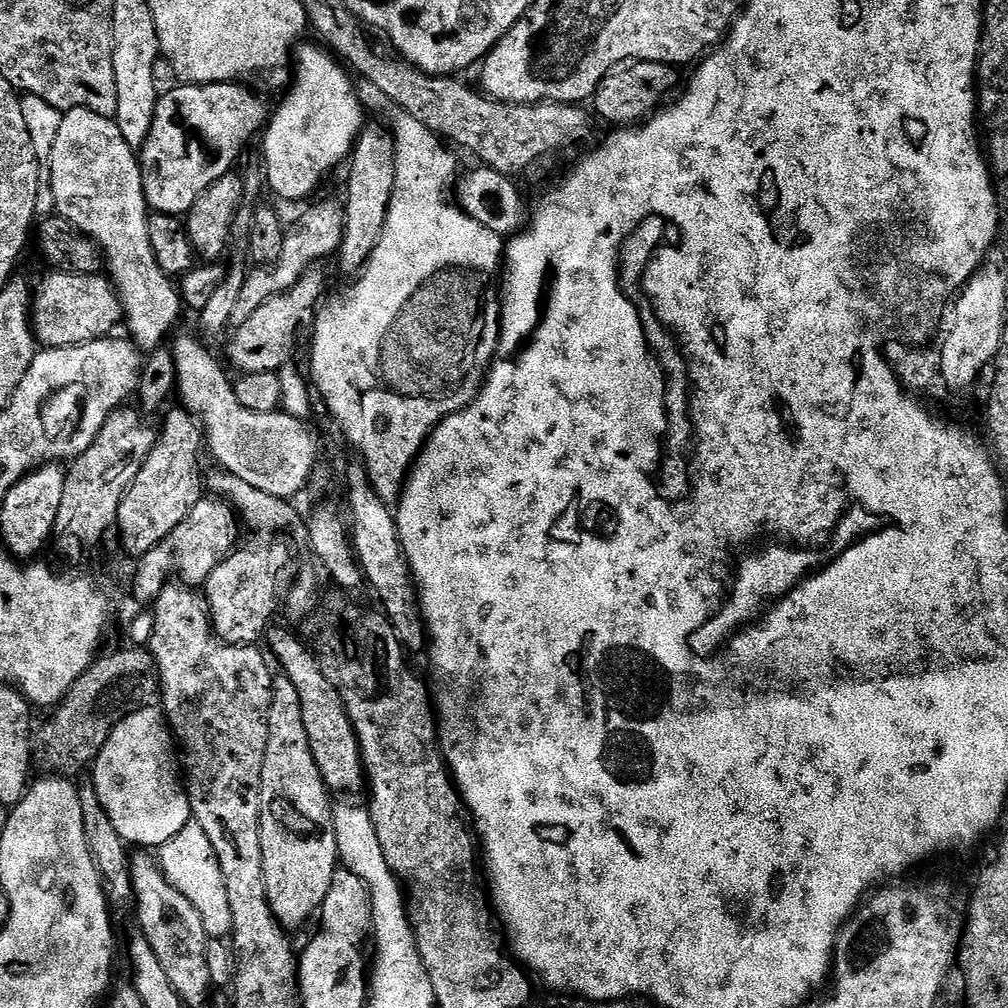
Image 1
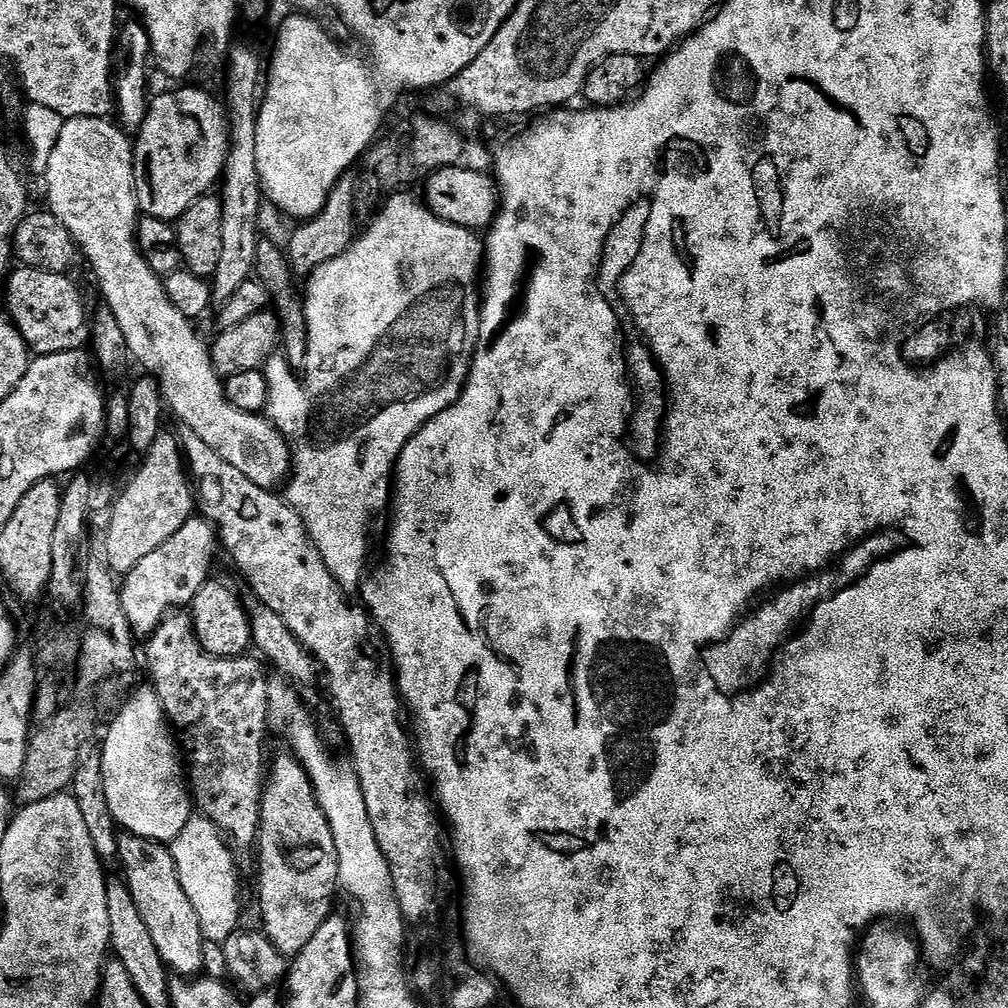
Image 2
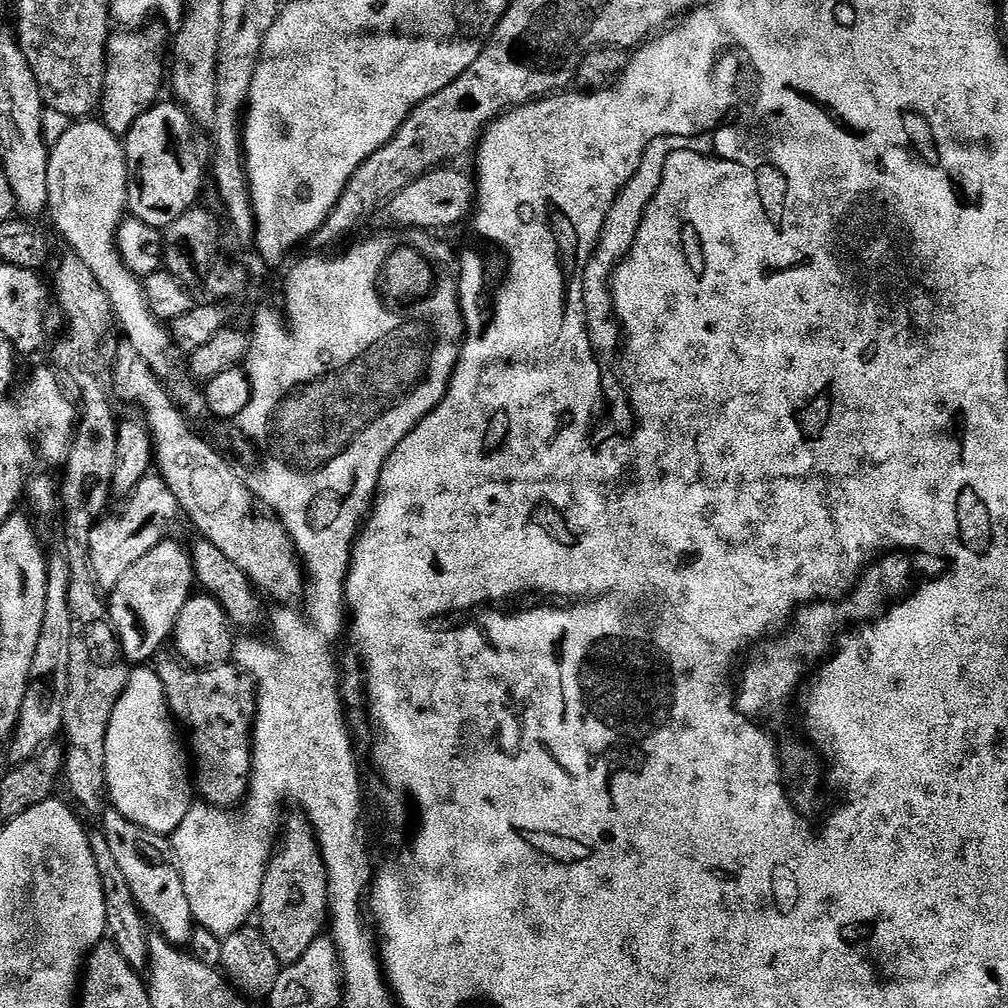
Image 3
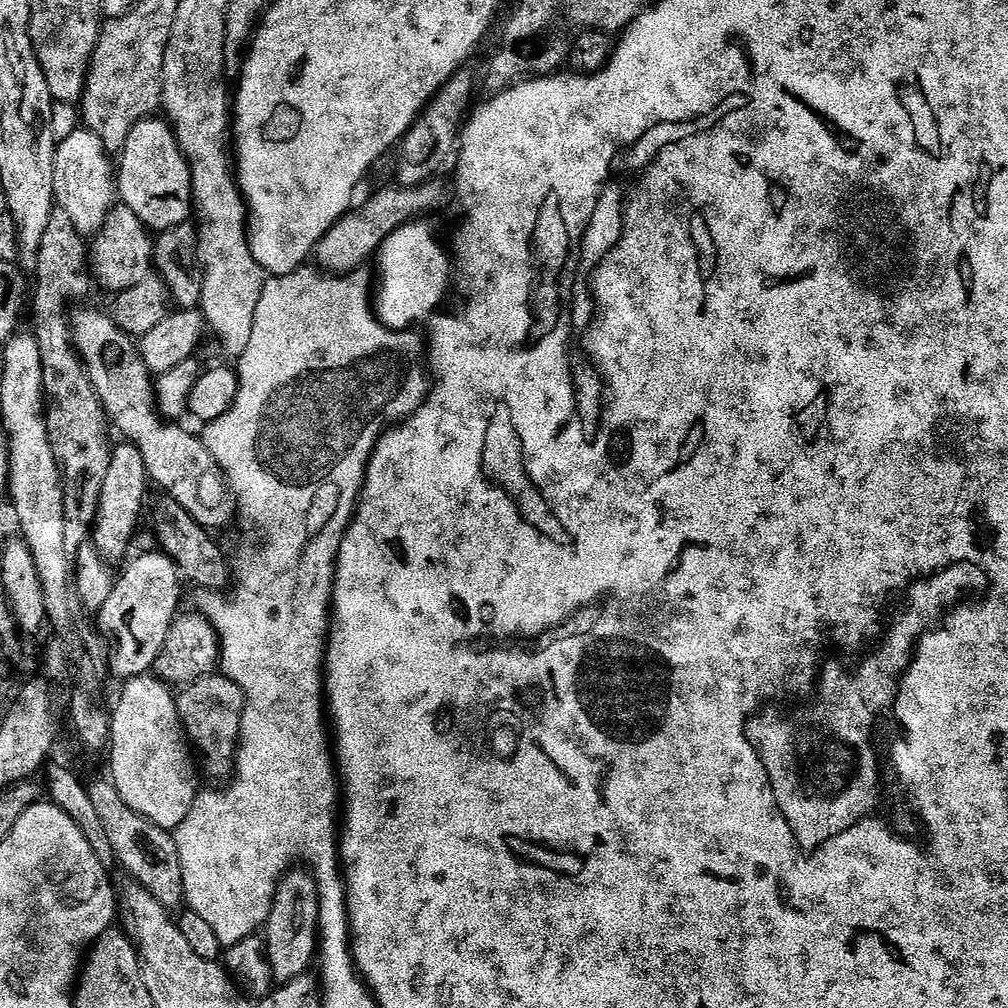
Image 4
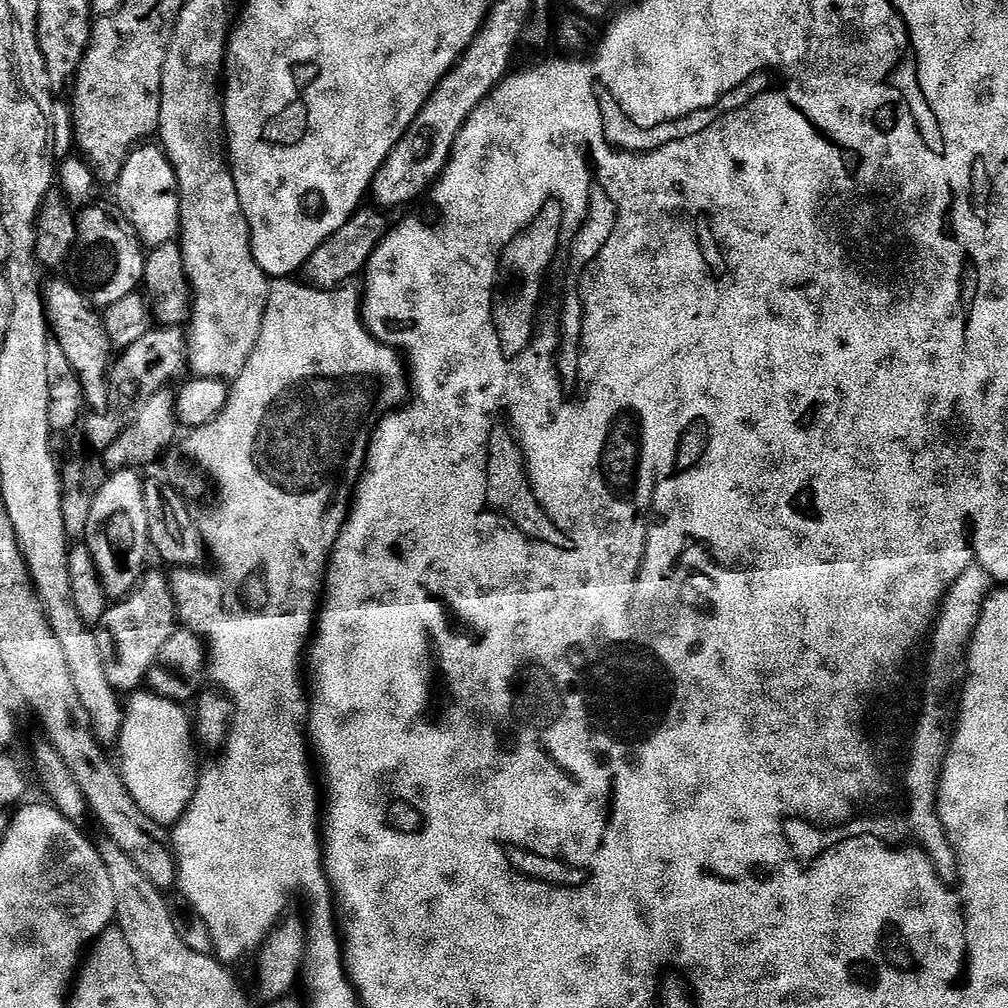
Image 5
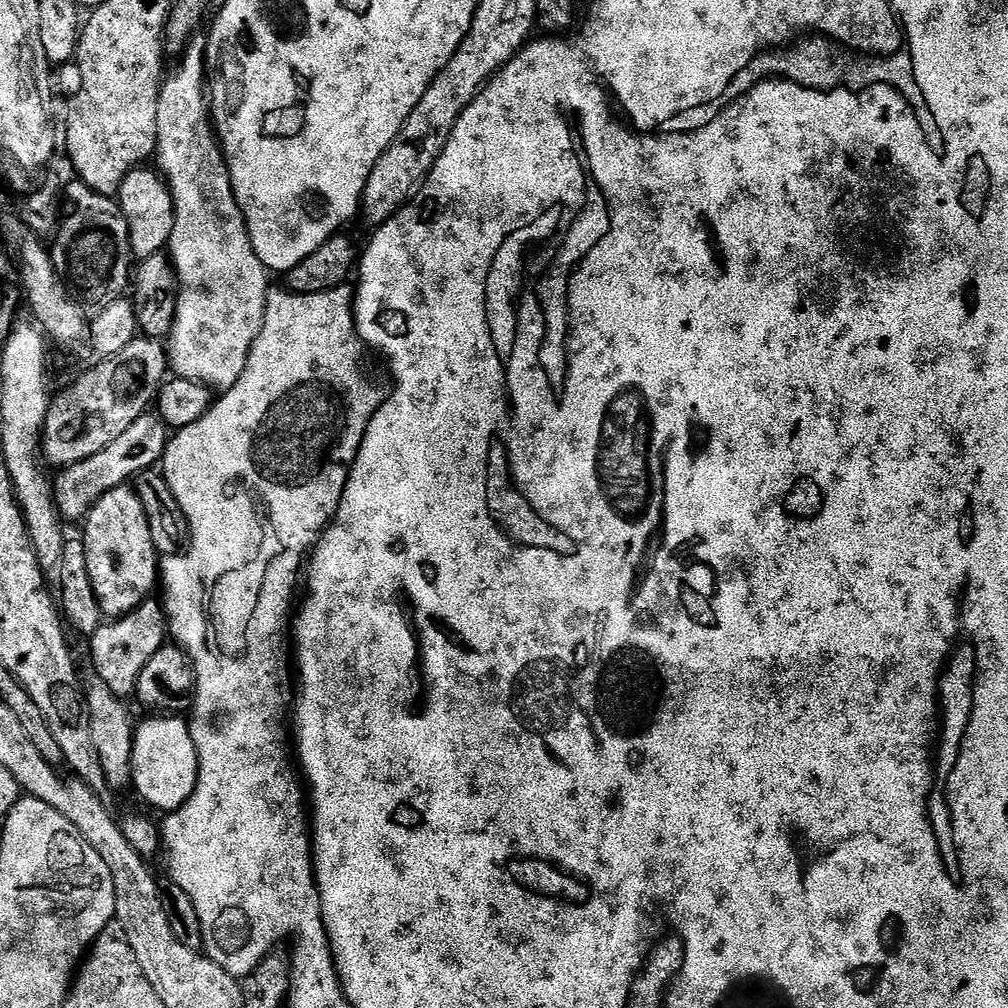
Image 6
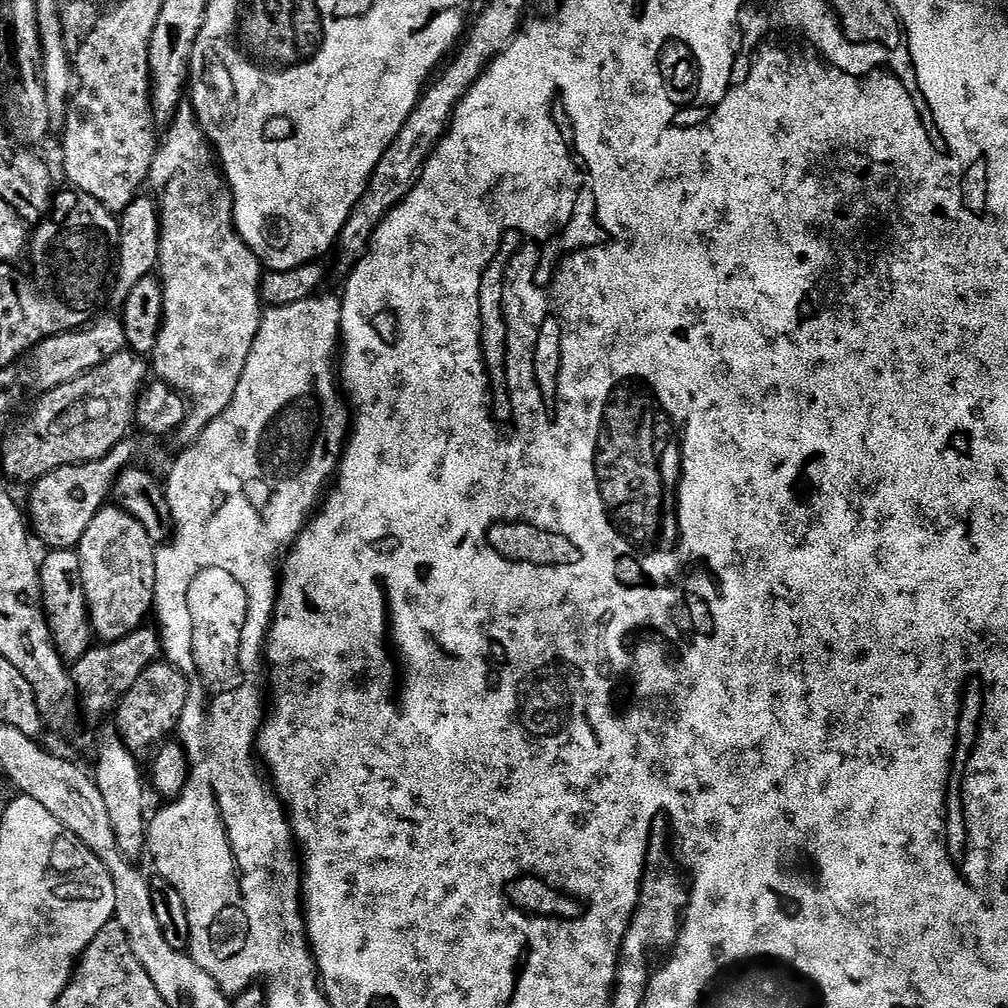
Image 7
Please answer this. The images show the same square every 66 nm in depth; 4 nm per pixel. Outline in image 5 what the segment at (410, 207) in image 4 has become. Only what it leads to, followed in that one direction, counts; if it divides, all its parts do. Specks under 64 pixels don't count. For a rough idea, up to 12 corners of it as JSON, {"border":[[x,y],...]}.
{"border":[[379,207],[356,211],[302,269],[312,288],[357,279],[390,227]]}

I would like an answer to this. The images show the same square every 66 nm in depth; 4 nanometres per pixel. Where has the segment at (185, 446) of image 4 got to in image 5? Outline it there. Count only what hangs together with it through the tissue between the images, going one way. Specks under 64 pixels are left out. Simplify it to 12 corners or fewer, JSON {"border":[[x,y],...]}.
{"border":[[79,287],[43,289],[51,335],[92,410],[108,404],[114,349]]}

